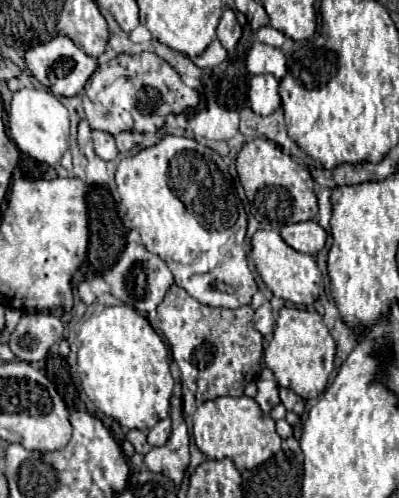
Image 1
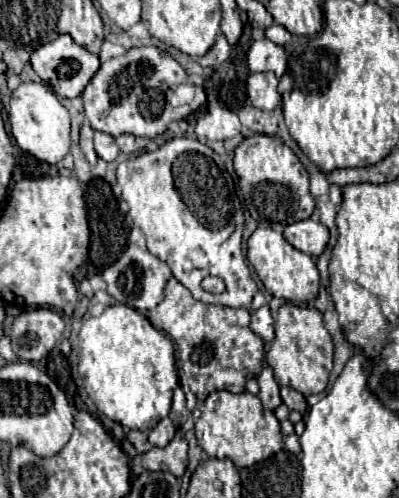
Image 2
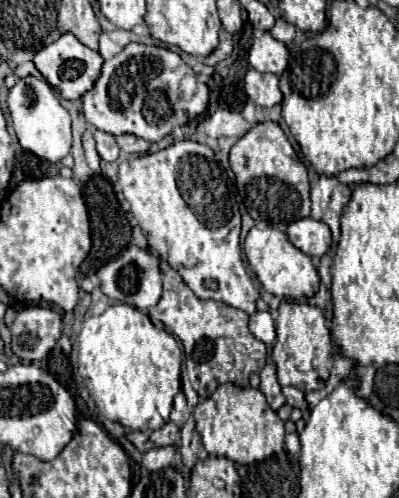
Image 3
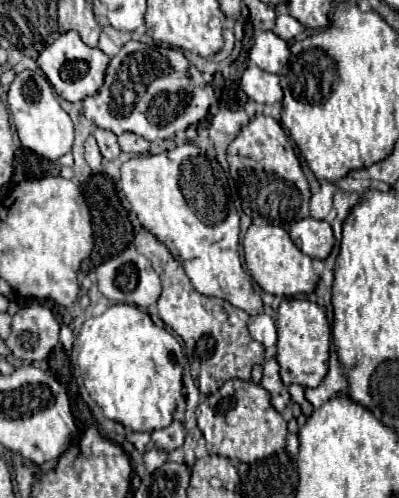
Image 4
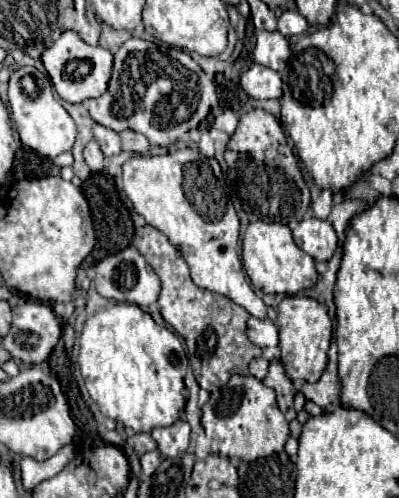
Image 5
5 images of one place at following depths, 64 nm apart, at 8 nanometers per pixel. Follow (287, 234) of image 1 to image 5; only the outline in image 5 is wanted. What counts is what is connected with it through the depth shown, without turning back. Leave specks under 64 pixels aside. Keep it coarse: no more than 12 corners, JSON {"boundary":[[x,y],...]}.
{"boundary":[[310,216],[292,230],[314,260],[330,260],[338,246],[328,220]]}

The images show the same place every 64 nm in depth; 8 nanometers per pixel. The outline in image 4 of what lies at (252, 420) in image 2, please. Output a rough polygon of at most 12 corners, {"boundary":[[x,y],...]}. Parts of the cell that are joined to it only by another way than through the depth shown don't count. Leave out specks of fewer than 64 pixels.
{"boundary":[[228,380],[196,410],[208,450],[256,462],[286,446],[270,394]]}

